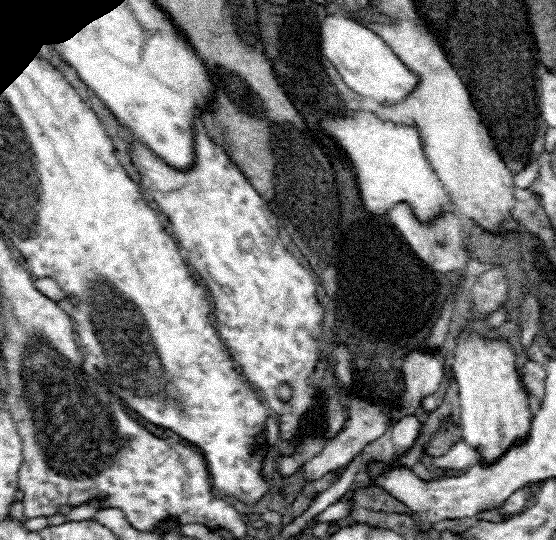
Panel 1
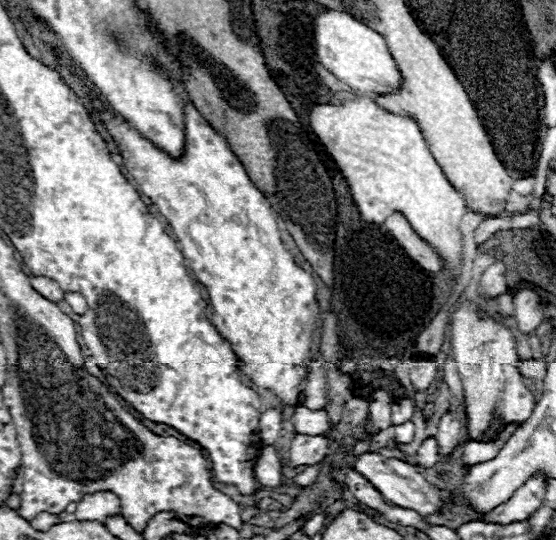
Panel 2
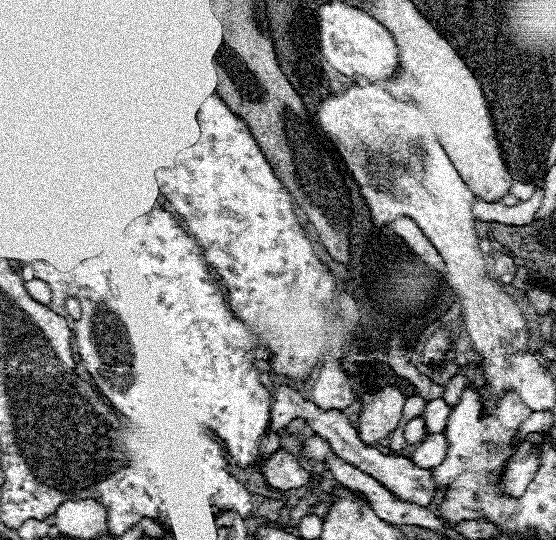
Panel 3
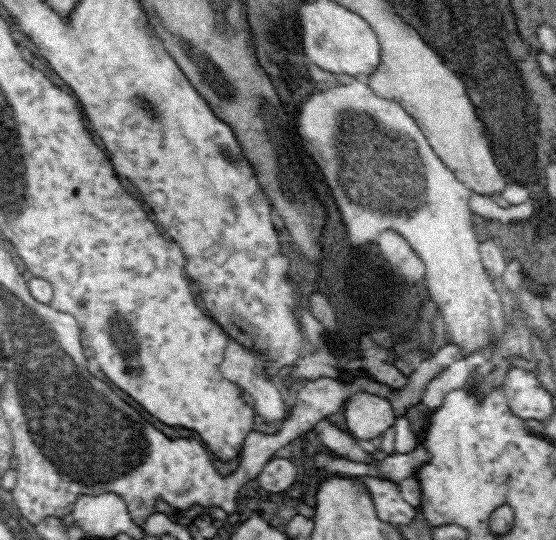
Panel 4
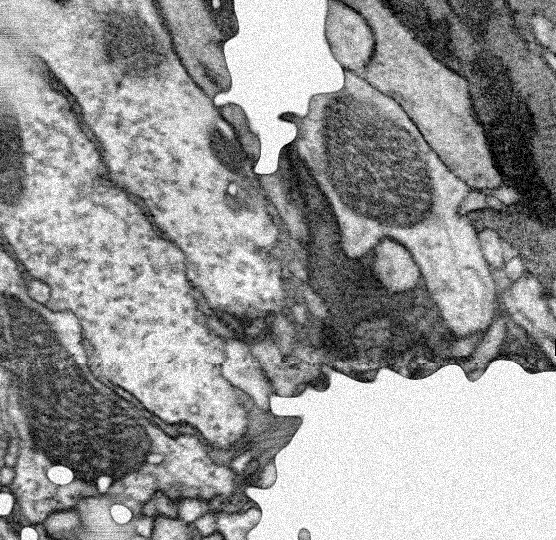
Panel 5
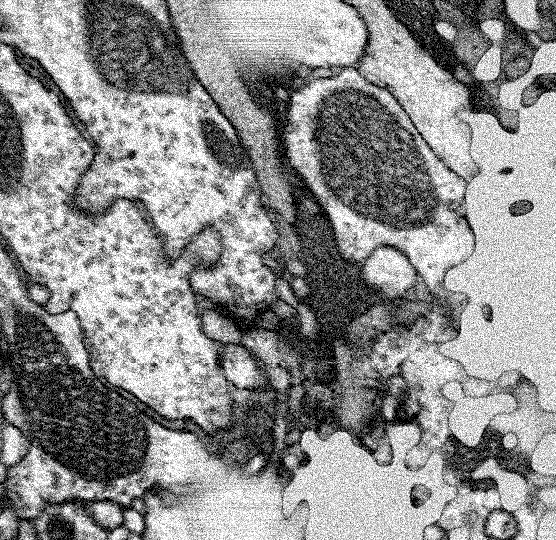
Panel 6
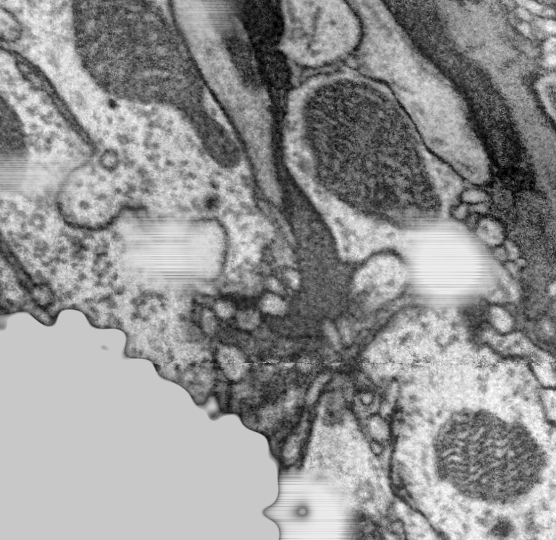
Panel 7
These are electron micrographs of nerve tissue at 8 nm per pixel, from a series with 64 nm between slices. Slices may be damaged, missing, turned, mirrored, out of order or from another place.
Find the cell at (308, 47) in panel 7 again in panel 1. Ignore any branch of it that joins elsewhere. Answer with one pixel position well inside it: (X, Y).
(368, 66)

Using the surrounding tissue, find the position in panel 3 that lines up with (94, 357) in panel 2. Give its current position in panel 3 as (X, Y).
(84, 361)

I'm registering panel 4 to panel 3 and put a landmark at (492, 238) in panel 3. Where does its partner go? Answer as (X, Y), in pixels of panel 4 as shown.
(487, 240)

